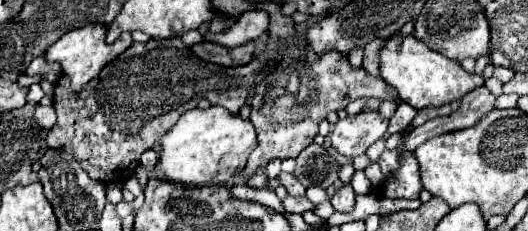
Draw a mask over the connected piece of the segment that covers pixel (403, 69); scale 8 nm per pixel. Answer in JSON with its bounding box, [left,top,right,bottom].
[380,33,484,109]

